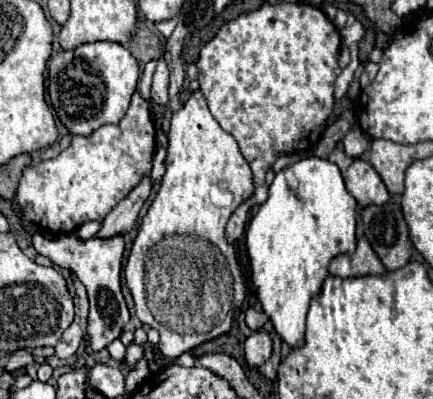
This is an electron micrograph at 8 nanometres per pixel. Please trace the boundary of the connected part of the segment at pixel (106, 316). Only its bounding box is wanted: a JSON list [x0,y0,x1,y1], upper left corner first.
[33,233,129,351]

